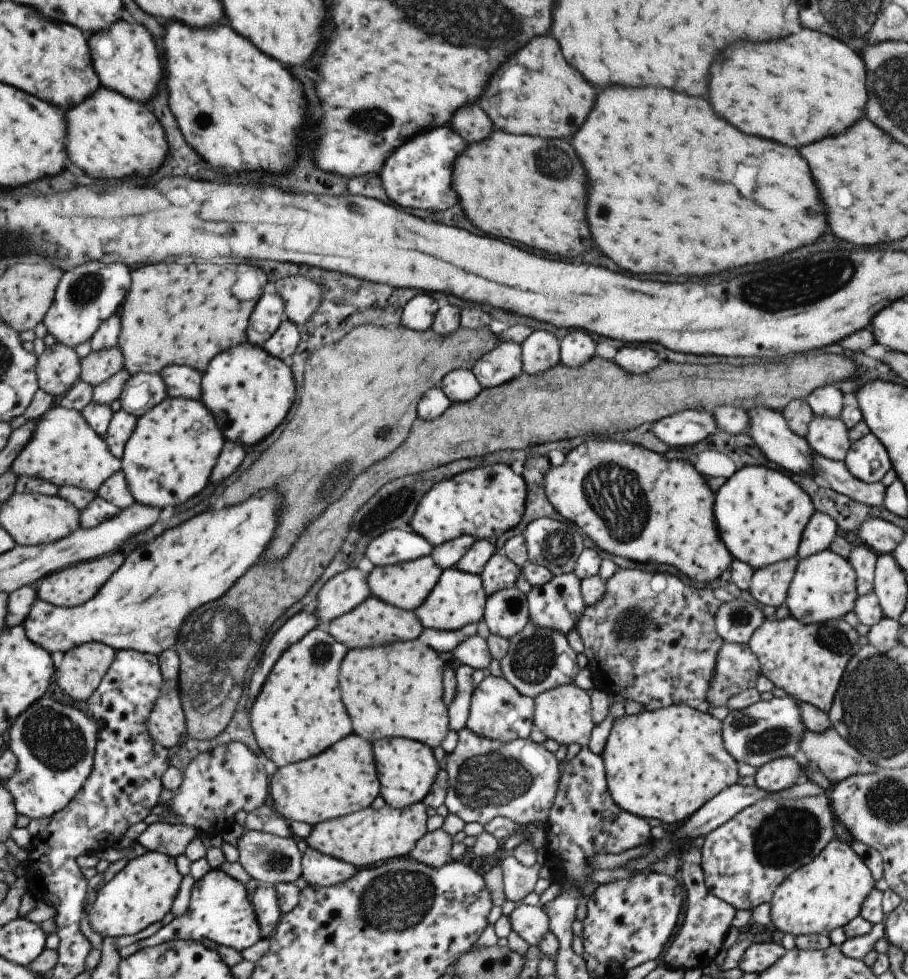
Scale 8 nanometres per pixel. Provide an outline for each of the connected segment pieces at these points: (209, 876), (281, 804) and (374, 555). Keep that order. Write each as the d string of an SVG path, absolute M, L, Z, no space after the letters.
M219 869L209 870L203 878L193 882L190 892L189 906L185 913L175 916L169 924L161 926L152 936L139 940L137 944L141 949L171 940L198 942L206 938L217 945L241 952L263 938L255 912L247 900L245 888L225 872Z
M354 733L312 758L277 768L276 773L269 777L268 782L269 798L273 802L275 812L287 821L298 821L309 824L311 827L325 820L368 808L373 799L379 795L371 742L361 739Z
M390 529L371 540L364 551L373 567L402 564L430 556L432 545L412 530Z

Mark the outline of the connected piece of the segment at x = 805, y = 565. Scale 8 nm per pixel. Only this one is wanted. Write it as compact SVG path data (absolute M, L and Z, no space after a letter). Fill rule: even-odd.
M826 549L797 560L784 605L790 617L801 624L825 623L827 620L842 619L845 614L852 612L857 596L853 568L850 568L846 559Z

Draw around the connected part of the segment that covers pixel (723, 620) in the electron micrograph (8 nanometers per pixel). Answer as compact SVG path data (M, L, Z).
M731 598L719 604L713 614L713 628L724 643L746 644L764 619L753 604Z

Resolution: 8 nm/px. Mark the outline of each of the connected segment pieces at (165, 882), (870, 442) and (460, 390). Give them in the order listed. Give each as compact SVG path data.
M147 851L129 860L96 892L95 901L88 912L91 930L99 934L100 938L109 936L117 939L119 936L136 934L153 922L161 921L161 918L170 912L181 880L173 857Z
M870 433L850 443L843 464L853 478L865 483L880 482L891 468L885 448Z
M454 369L447 372L439 388L450 402L469 402L482 390L469 369Z

